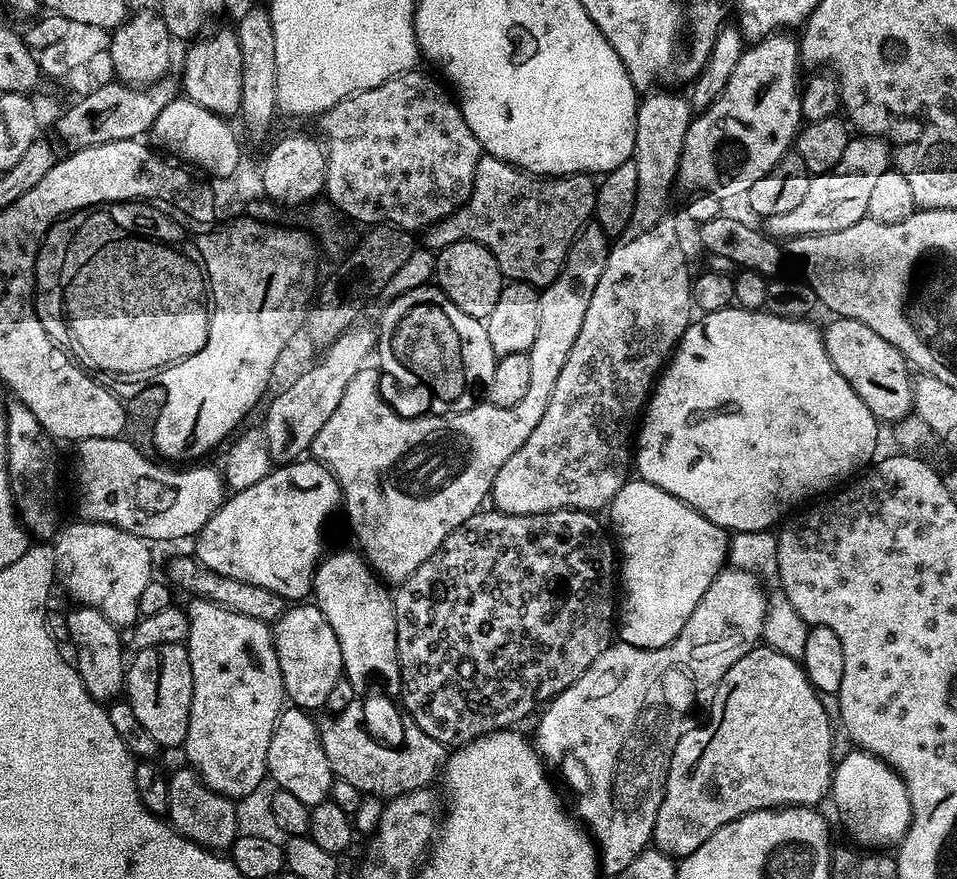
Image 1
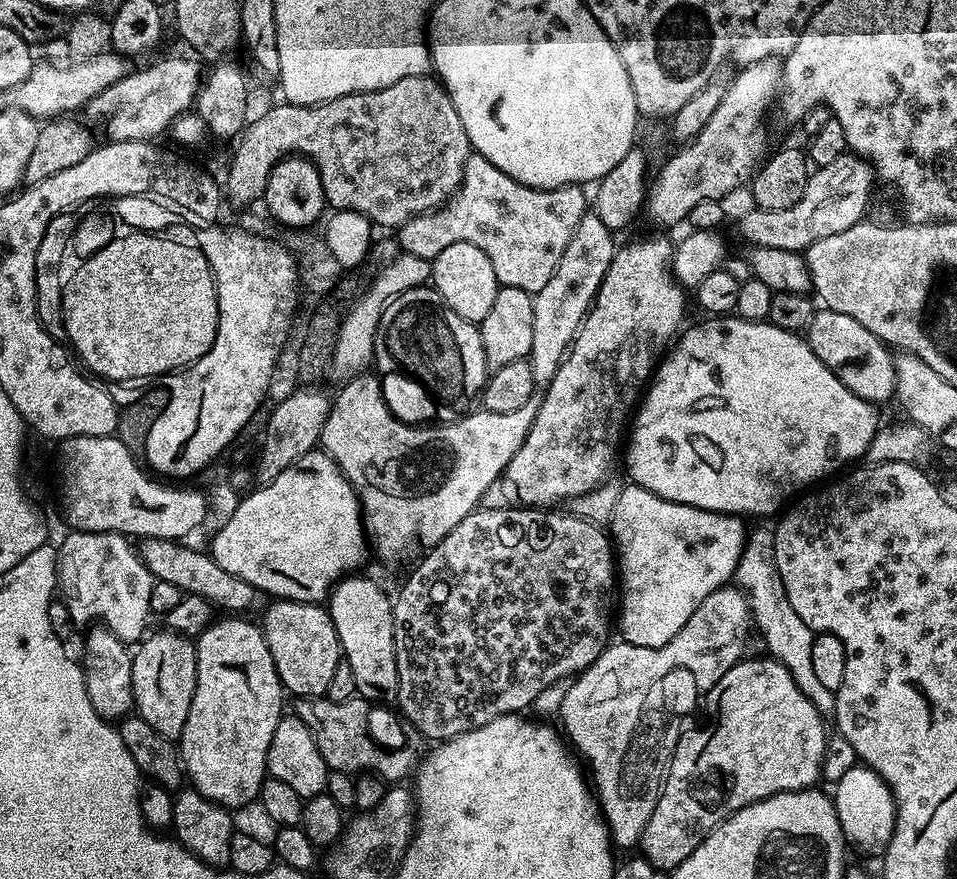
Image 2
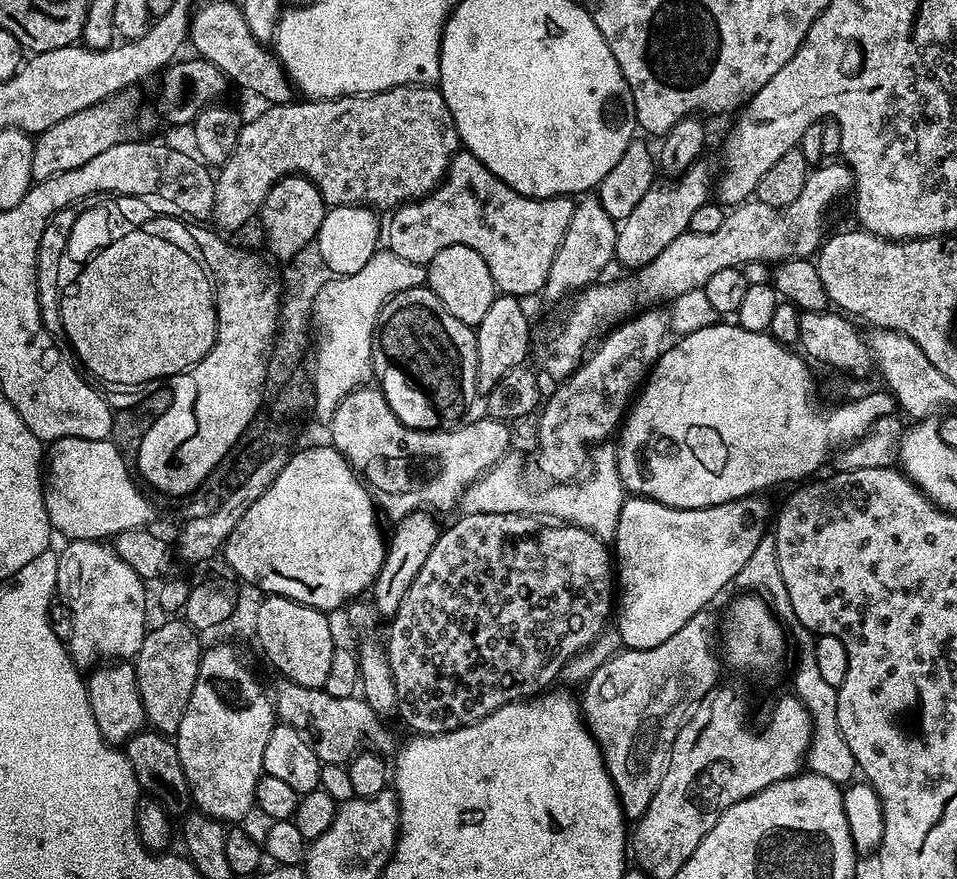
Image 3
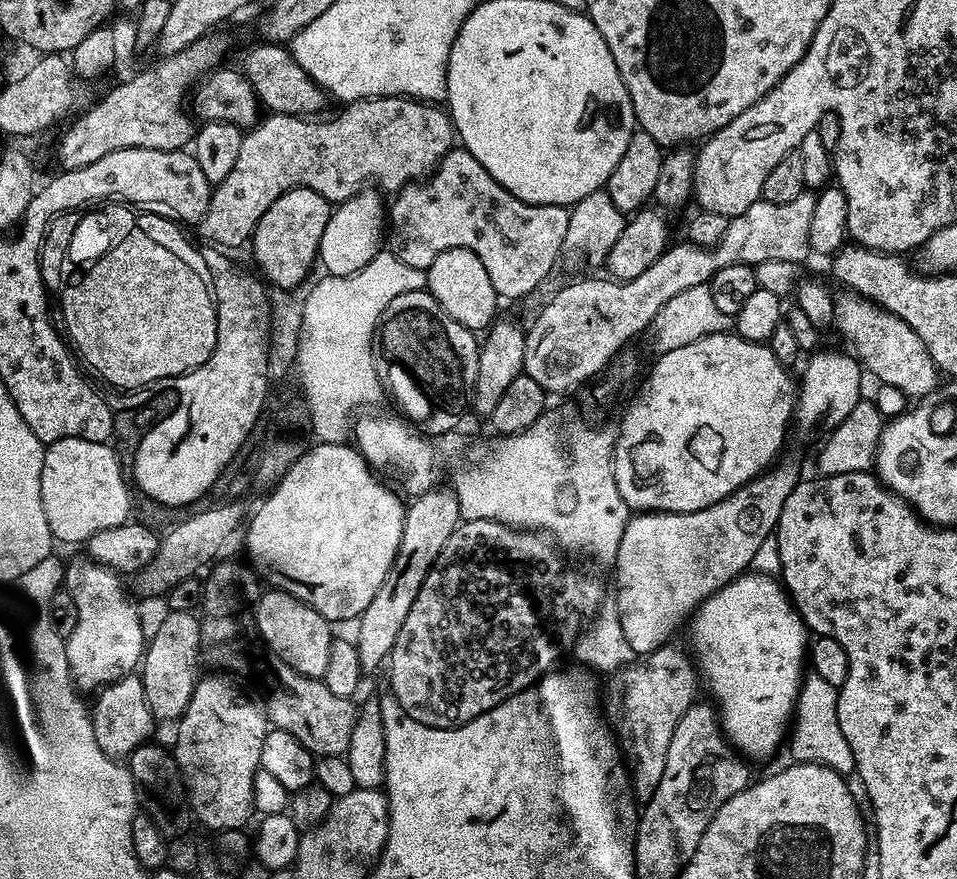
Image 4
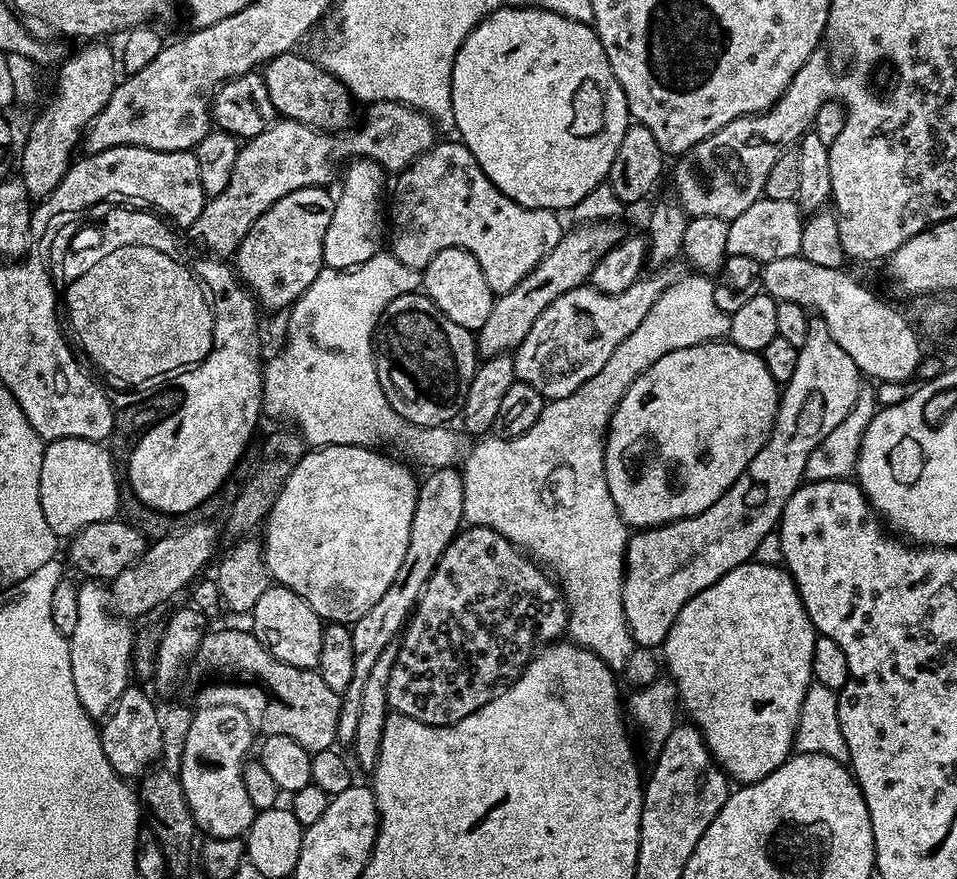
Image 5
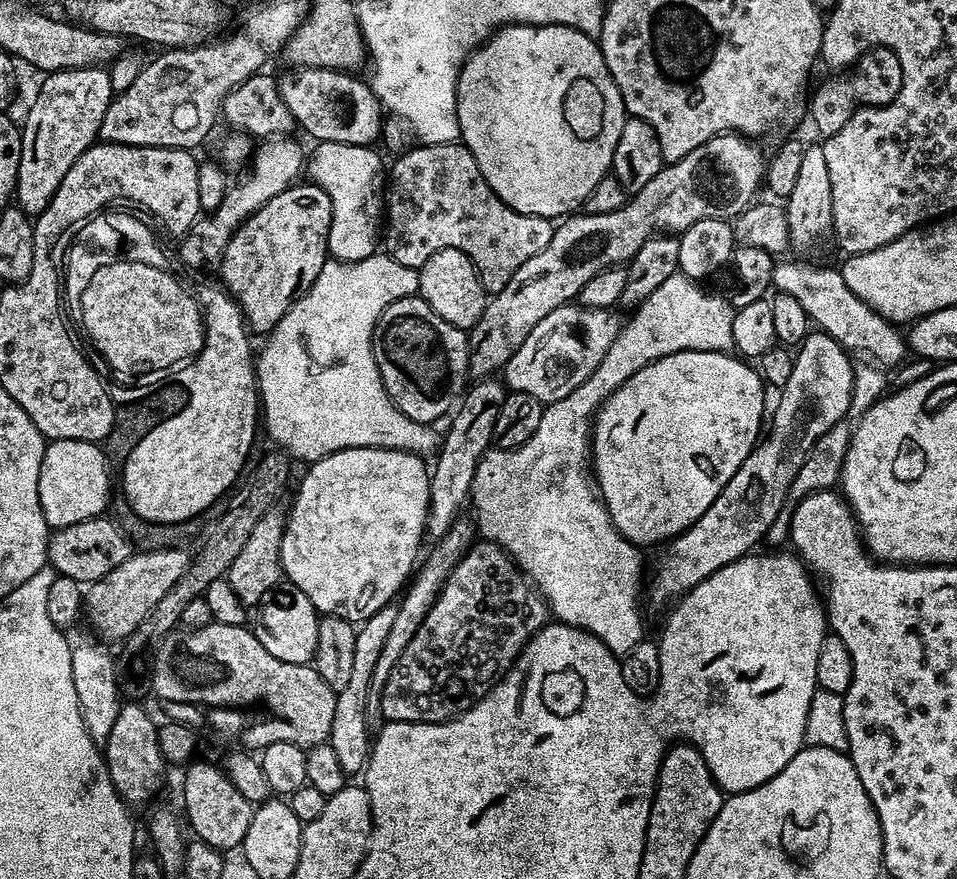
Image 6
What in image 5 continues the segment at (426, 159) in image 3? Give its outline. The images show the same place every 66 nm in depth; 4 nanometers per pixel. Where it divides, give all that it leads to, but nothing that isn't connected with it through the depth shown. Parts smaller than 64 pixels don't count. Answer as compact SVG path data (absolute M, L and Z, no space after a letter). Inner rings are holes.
M377 100L369 103L367 108L368 117L365 118L364 124L358 125L359 123L357 123L355 126L335 134L311 128L297 120L280 118L266 130L262 130L262 134L251 137L241 147L240 153L236 155L234 174L230 174L230 182L226 182L226 190L222 190L222 194L205 199L202 214L198 214L198 218L194 218L194 222L186 229L186 236L189 236L204 251L201 253L207 254L209 257L235 257L238 246L242 242L242 238L246 238L250 226L254 222L258 222L258 218L262 218L262 214L266 214L266 210L270 210L270 206L274 206L274 202L278 202L278 198L286 198L286 194L294 194L294 190L331 185L332 175L335 174L336 167L340 163L339 168L353 158L372 160L389 173L395 174L404 171L423 152L430 150L432 145L437 143L437 125L429 116L416 108L389 100Z

